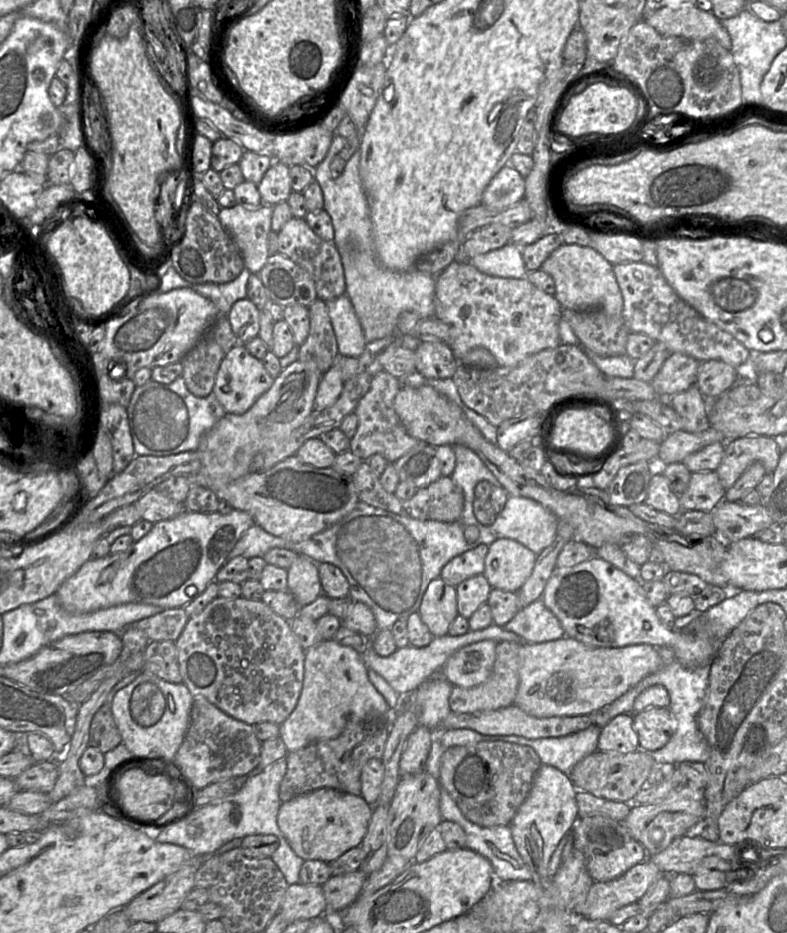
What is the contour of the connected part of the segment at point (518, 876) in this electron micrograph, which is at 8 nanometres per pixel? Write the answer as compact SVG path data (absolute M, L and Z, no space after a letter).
M440 787L440 813L442 820L459 824L466 834L466 848L487 858L492 865L495 881L529 881L532 878L528 866L518 853L510 825L482 827L469 821L443 787Z

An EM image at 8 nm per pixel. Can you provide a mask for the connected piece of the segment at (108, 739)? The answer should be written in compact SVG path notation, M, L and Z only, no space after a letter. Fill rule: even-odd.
M110 702L105 703L94 715L89 732L89 745L105 754L122 742L114 721Z

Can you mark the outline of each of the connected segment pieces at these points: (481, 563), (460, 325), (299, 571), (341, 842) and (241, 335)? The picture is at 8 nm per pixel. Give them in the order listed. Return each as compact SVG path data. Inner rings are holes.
M481 544L455 556L442 568L440 578L447 584L456 587L468 578L483 574L488 547Z
M454 260L437 276L434 303L434 317L451 326L449 347L459 363L470 349L481 346L493 354L497 366L511 367L530 355L561 344L559 321L562 318L563 307L554 295L540 290L527 278L490 276L467 262Z
M299 556L287 569L287 585L297 604L310 604L322 594L317 564L306 556Z
M320 788L281 803L277 825L297 856L331 863L351 848L361 845L373 806L362 797L331 788Z
M248 298L236 301L227 314L238 342L245 344L255 338L260 330L260 309Z

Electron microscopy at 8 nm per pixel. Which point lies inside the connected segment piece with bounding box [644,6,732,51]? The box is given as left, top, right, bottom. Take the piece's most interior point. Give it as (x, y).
(691, 23)

